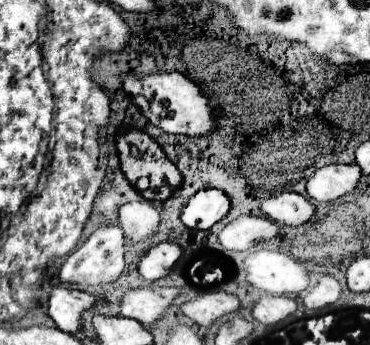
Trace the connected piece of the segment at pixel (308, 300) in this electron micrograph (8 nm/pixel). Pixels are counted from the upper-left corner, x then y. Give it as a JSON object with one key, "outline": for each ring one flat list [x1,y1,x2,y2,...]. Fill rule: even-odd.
{"outline":[[332,275,320,277,318,285,310,289,310,293,304,297,304,305,308,309,324,309,338,301,340,297,340,283]]}

